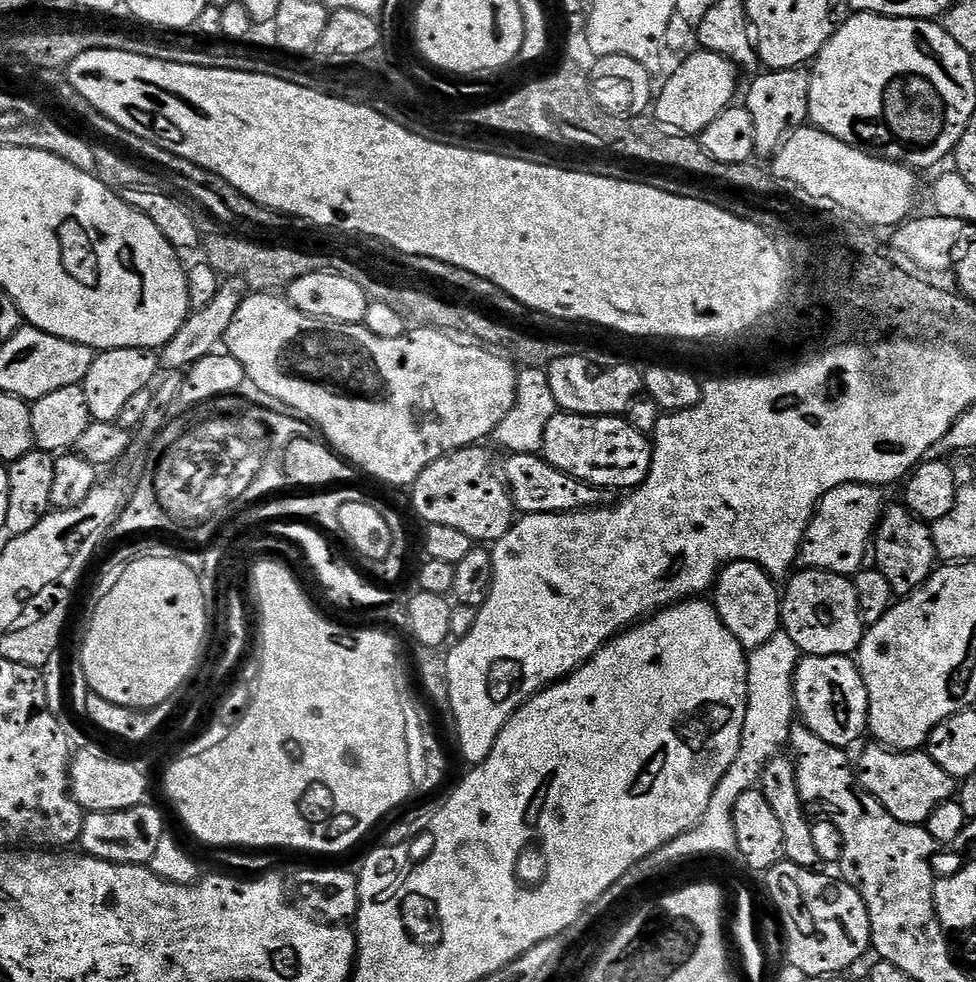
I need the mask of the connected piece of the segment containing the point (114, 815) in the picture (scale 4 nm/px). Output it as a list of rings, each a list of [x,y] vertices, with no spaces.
[[[145,802],[127,808],[126,810],[114,810],[113,812],[89,812],[82,822],[82,832],[78,841],[78,848],[85,856],[93,856],[106,862],[115,864],[142,864],[148,866],[154,856],[154,850],[158,847],[158,842],[166,835],[164,828],[164,816],[156,808],[151,808],[151,803]]]

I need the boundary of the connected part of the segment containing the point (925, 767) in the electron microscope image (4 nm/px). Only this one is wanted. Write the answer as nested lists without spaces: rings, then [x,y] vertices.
[[[875,742],[869,745],[869,748],[861,750],[860,757],[855,757],[856,781],[864,791],[878,798],[878,802],[886,806],[888,813],[898,818],[898,822],[927,825],[930,814],[934,814],[938,806],[957,795],[957,781],[950,774],[946,774],[946,770],[942,770],[938,762],[931,760],[927,751],[889,750]]]

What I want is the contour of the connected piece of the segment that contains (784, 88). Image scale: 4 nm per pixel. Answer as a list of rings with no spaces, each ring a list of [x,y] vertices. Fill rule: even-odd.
[[[803,67],[781,68],[779,70],[768,70],[763,73],[748,88],[748,100],[746,107],[750,110],[750,118],[754,118],[754,146],[756,156],[775,157],[776,151],[784,144],[784,141],[799,128],[809,123],[808,107],[810,106],[810,75]]]

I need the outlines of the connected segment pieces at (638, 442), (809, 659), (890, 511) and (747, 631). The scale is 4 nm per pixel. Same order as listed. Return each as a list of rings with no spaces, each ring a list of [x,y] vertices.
[[[560,412],[546,426],[542,455],[558,470],[597,488],[631,490],[648,476],[652,449],[649,437],[634,430],[624,416],[574,416]]]
[[[804,656],[796,667],[794,678],[796,711],[805,728],[808,728],[822,742],[830,742],[836,748],[847,749],[860,735],[865,735],[868,726],[868,691],[860,673],[859,663],[847,656]]]
[[[896,502],[893,508],[892,505],[885,507],[874,533],[874,566],[886,574],[886,582],[890,582],[892,592],[900,598],[916,592],[932,577],[937,564],[931,527],[919,516],[912,515],[903,503]]]
[[[739,560],[733,564],[725,564],[720,569],[714,585],[714,603],[716,612],[722,618],[726,630],[738,638],[745,650],[751,650],[769,642],[776,632],[781,631],[780,597],[781,589],[776,588],[777,581],[769,576],[763,568],[754,562]]]

